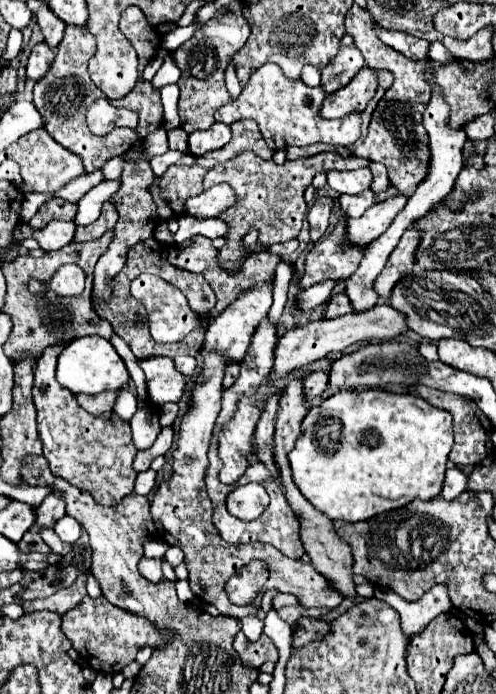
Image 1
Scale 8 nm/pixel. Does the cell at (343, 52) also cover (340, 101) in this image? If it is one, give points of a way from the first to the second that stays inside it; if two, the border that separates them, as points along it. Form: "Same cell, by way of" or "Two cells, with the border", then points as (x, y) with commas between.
Two cells, with the border (327, 94), (335, 93), (346, 87), (365, 66)

